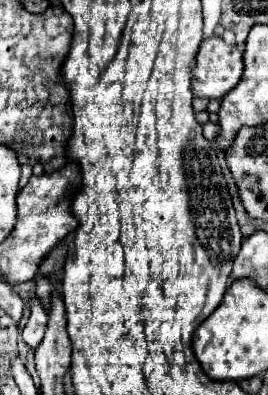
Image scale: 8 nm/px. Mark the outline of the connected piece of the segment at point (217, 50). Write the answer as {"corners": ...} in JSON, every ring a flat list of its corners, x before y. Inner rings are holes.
{"corners":[[212,36,202,40,194,78,200,84,194,84,194,94,198,98,224,98,242,76,242,52,236,46,228,46,222,38]]}

